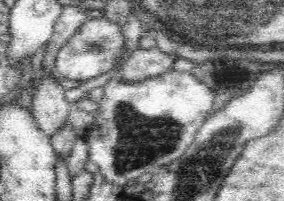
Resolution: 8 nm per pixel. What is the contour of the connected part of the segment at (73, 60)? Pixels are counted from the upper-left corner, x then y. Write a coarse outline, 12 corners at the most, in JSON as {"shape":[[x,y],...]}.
{"shape":[[90,18],[55,57],[59,76],[122,71],[133,51],[122,25]]}

